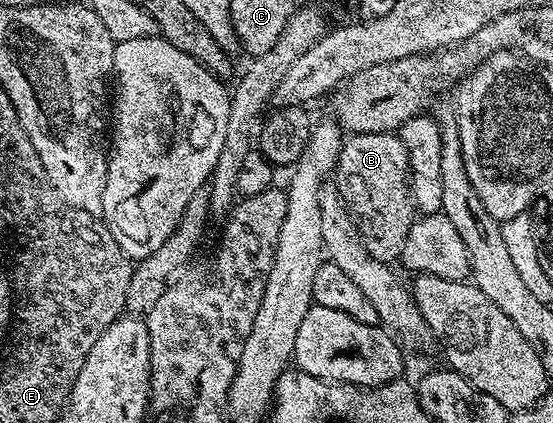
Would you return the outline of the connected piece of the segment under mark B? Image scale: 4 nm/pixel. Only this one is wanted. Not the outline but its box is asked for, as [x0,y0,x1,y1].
[334,132,414,265]

